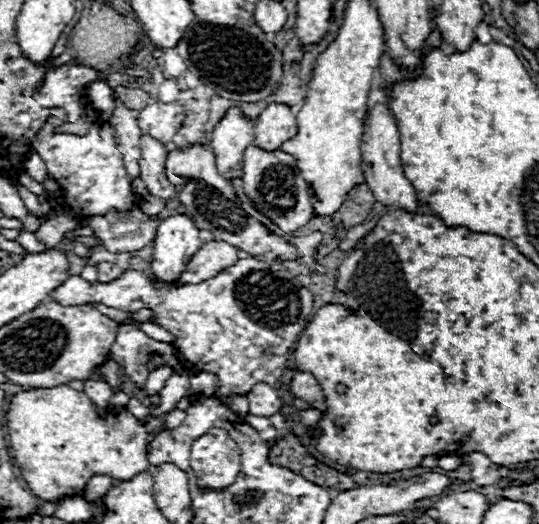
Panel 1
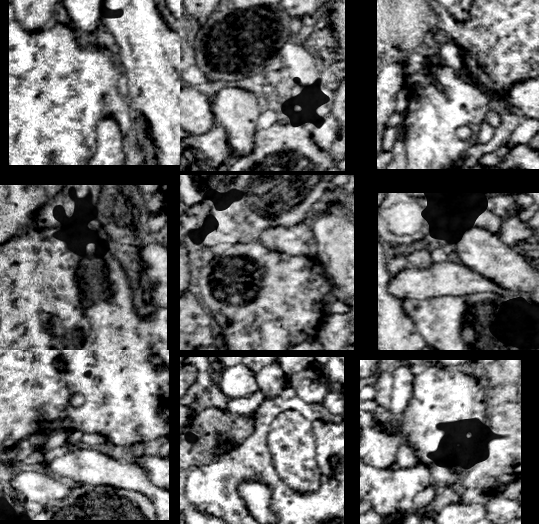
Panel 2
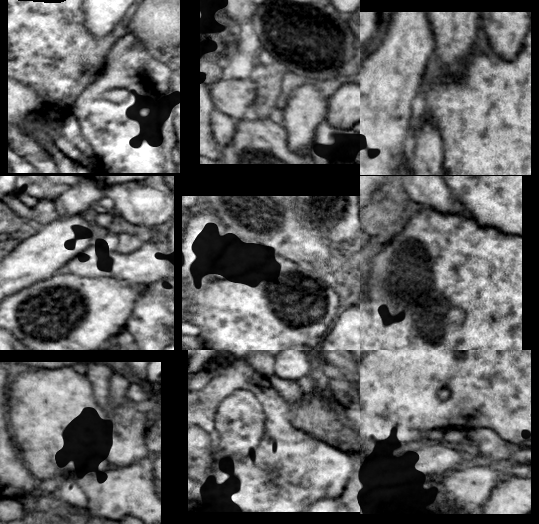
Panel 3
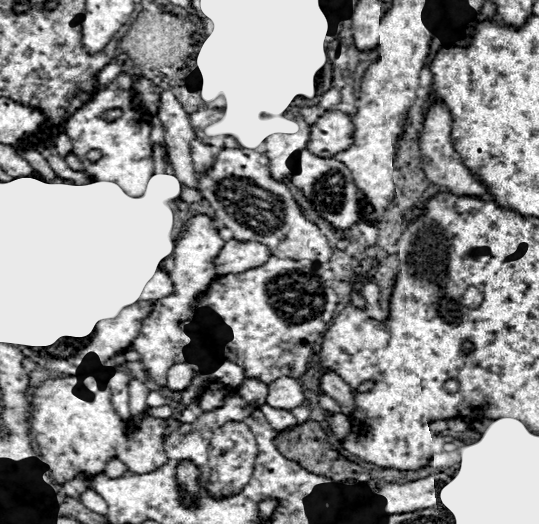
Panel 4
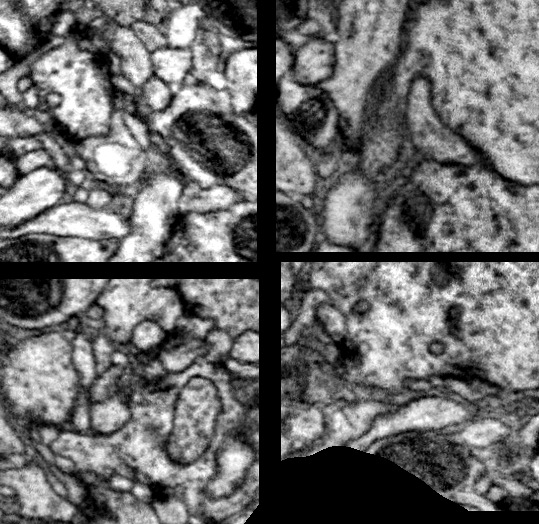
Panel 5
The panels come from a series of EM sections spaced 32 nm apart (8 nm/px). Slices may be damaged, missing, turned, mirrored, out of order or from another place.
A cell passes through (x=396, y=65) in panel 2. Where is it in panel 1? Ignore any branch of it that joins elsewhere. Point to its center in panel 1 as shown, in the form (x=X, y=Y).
(x=127, y=134)

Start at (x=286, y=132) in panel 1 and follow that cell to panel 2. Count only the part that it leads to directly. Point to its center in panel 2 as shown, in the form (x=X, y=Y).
(x=190, y=111)

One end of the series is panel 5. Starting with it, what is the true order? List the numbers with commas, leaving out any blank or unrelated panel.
5, 2, 4, 3, 1

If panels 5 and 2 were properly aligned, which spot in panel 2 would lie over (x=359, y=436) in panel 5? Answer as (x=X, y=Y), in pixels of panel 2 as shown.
(x=156, y=488)

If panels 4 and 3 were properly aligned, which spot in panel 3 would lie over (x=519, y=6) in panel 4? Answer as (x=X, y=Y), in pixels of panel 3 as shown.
(x=511, y=35)

